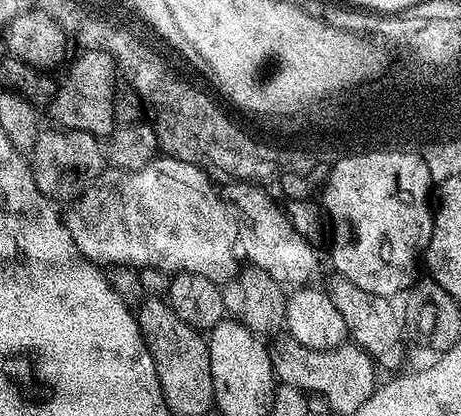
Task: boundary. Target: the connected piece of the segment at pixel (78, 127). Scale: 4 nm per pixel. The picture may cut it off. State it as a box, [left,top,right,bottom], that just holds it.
[50,51,117,137]

